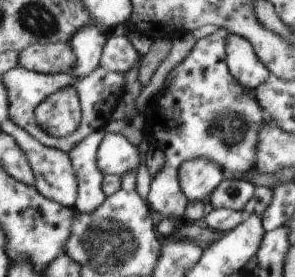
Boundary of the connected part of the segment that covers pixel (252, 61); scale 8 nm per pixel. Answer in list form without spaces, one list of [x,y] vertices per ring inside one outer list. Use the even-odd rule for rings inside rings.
[[[237,34],[227,35],[225,60],[235,81],[251,91],[271,75],[250,41]]]

